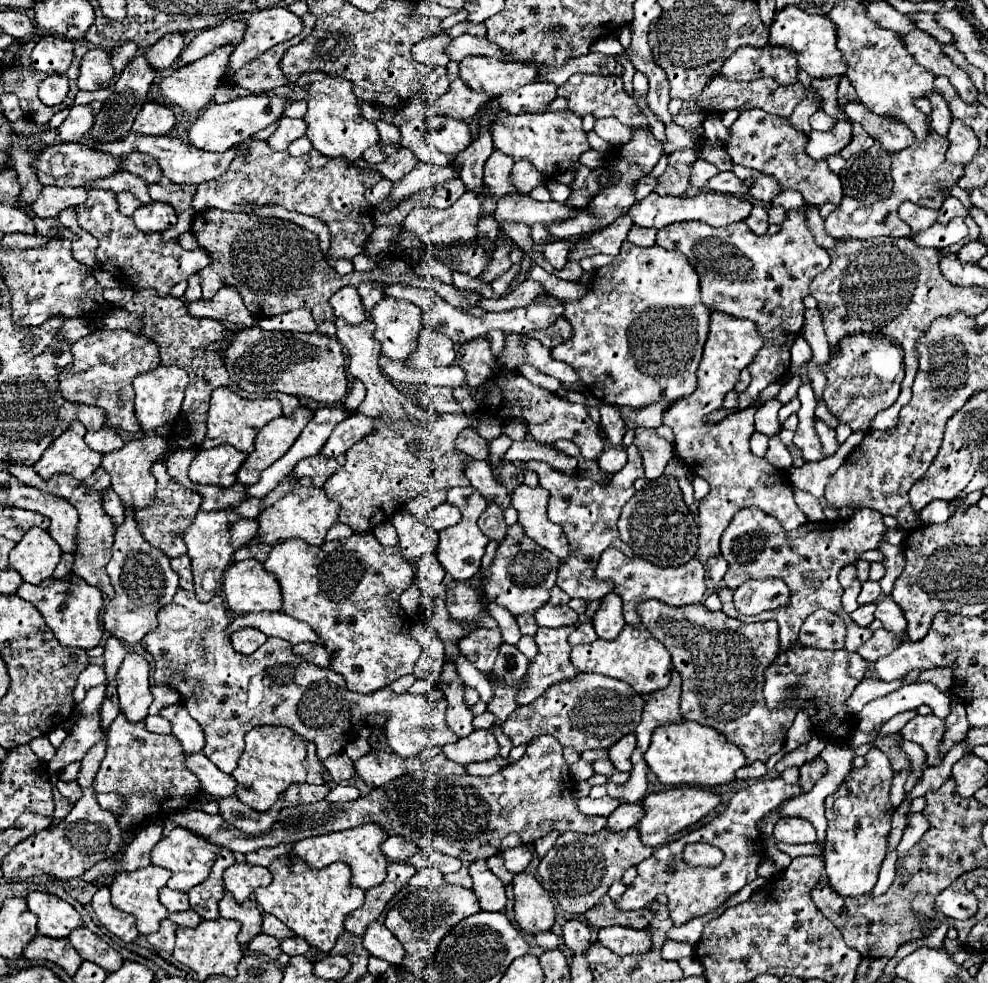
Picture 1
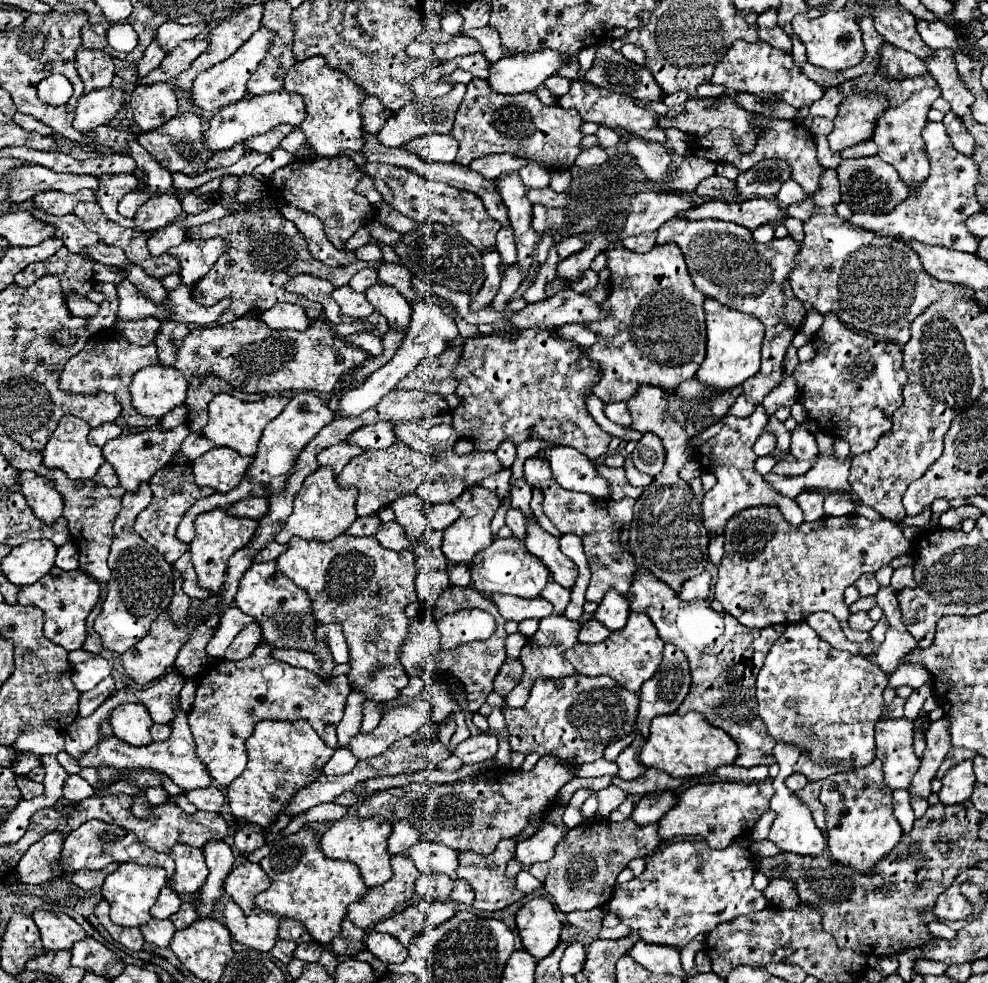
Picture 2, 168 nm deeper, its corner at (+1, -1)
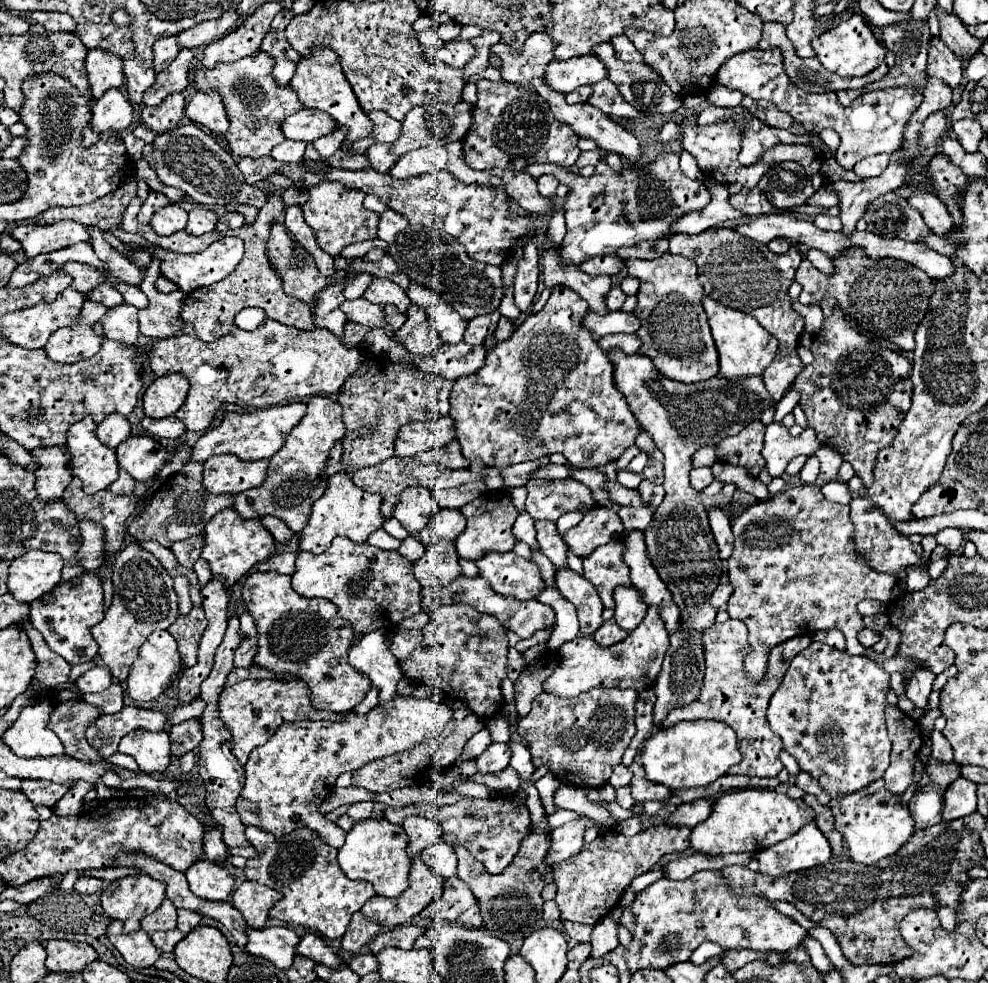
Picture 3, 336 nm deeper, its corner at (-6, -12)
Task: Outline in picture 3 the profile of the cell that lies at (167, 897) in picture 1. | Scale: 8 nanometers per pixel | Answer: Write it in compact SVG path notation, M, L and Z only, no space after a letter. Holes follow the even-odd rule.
M165 898L153 914L143 918L141 926L149 934L155 930L173 930L177 926L177 908L173 908L173 904L169 904L169 898Z

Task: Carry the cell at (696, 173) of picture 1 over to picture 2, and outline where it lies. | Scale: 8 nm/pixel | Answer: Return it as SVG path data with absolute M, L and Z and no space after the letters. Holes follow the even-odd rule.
M712 175L712 177L704 179L698 185L696 195L710 197L710 199L718 199L718 201L734 201L738 197L736 181L730 181L730 179L720 177L720 175Z

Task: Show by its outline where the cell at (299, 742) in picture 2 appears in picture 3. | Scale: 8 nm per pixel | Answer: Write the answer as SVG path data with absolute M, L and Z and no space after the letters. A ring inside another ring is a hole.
M395 696L393 702L377 706L365 716L351 712L343 722L285 722L271 740L251 752L245 764L245 786L237 798L241 822L265 828L277 838L297 828L311 828L311 814L319 814L323 798L327 798L339 774L437 738L451 716L453 712L441 702ZM297 808L309 810L309 816L299 814Z

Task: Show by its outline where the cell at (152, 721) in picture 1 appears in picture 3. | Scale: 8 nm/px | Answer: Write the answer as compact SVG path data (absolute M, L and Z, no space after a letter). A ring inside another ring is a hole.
M191 718L181 724L175 724L169 728L169 740L171 740L171 756L183 756L189 750L195 750L201 742L201 728Z

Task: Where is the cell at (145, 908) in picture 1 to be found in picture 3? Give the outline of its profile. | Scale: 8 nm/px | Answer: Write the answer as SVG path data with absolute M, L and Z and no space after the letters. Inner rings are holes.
M137 874L111 882L101 894L101 906L109 918L125 924L125 932L139 932L141 920L155 912L165 898L165 884Z

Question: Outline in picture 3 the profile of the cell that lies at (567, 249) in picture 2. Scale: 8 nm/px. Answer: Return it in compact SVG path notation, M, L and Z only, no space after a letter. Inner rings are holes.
M593 256L593 260L585 260L585 264L579 264L579 268L591 276L597 274L613 276L623 268L623 262L617 256Z

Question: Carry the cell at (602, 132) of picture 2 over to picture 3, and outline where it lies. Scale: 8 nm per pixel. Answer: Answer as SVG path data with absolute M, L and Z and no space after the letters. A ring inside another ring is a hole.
M601 148L591 150L591 152L583 152L583 154L579 156L579 160L577 160L577 168L583 168L583 166L587 166L587 164L597 164L597 162L603 160L603 158L605 158L605 152L603 152Z

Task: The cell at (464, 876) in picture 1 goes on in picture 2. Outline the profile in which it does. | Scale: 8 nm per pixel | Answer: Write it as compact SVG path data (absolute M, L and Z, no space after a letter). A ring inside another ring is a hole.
M458 879L458 885L456 885L454 893L450 895L450 899L456 901L456 903L462 903L462 905L472 905L472 901L474 901L474 891L470 889L470 885L468 885L466 881Z

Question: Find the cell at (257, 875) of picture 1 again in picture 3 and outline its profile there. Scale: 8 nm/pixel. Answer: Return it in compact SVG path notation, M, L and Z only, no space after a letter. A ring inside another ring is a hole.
M243 880L235 892L233 892L233 906L243 914L245 922L251 928L263 928L265 920L269 916L269 908L281 900L281 892L271 890L259 882L253 880Z

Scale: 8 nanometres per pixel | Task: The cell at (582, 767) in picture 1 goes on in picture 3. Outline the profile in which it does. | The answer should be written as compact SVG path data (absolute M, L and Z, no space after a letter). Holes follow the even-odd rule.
M617 764L617 768L613 768L613 774L609 778L609 784L613 788L621 788L621 786L627 786L629 782L631 782L631 772L623 764Z

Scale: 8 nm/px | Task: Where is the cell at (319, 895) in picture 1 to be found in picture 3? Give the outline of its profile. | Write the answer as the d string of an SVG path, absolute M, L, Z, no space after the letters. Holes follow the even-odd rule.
M249 826L247 828L247 840L261 852L257 858L253 860L247 860L247 866L245 866L245 876L249 880L257 880L269 888L275 888L279 892L283 892L283 900L279 900L273 910L269 912L271 918L275 920L281 920L285 924L295 924L295 926L305 926L305 928L311 928L313 932L319 932L321 936L329 938L329 940L337 940L345 934L347 926L349 926L349 920L351 916L361 910L361 906L371 898L375 896L375 890L369 882L365 880L349 880L341 868L337 866L337 850L329 844L325 844L317 832L309 830L309 828L299 828L291 834L285 834L281 836L279 840L273 838L271 832L265 832L257 826Z

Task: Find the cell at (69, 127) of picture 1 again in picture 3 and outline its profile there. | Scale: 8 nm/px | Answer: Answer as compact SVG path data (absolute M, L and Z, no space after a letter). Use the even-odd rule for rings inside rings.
M107 90L93 106L91 116L91 128L95 132L107 132L107 130L125 130L129 128L133 118L133 108L129 100L117 90Z

